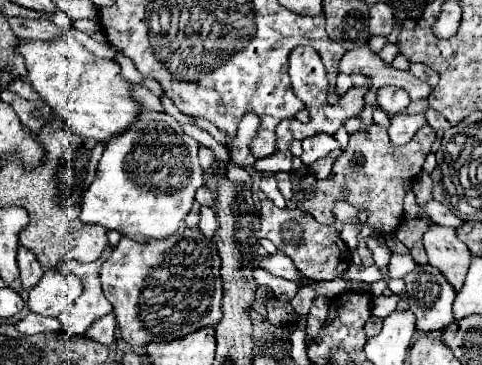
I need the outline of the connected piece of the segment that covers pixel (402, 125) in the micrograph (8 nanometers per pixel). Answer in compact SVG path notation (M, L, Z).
M399 112L391 118L391 126L389 126L389 138L393 140L393 144L401 146L405 142L409 142L409 138L413 138L413 134L425 124L425 116L423 114L405 114Z

